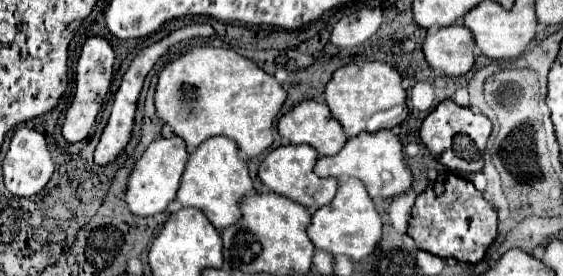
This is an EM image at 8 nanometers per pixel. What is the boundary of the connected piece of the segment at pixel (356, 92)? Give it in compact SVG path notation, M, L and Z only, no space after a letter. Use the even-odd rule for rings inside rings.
M371 62L367 66L351 64L335 70L325 86L325 104L349 138L361 132L379 132L383 128L393 128L407 118L401 76L395 68L381 62Z

